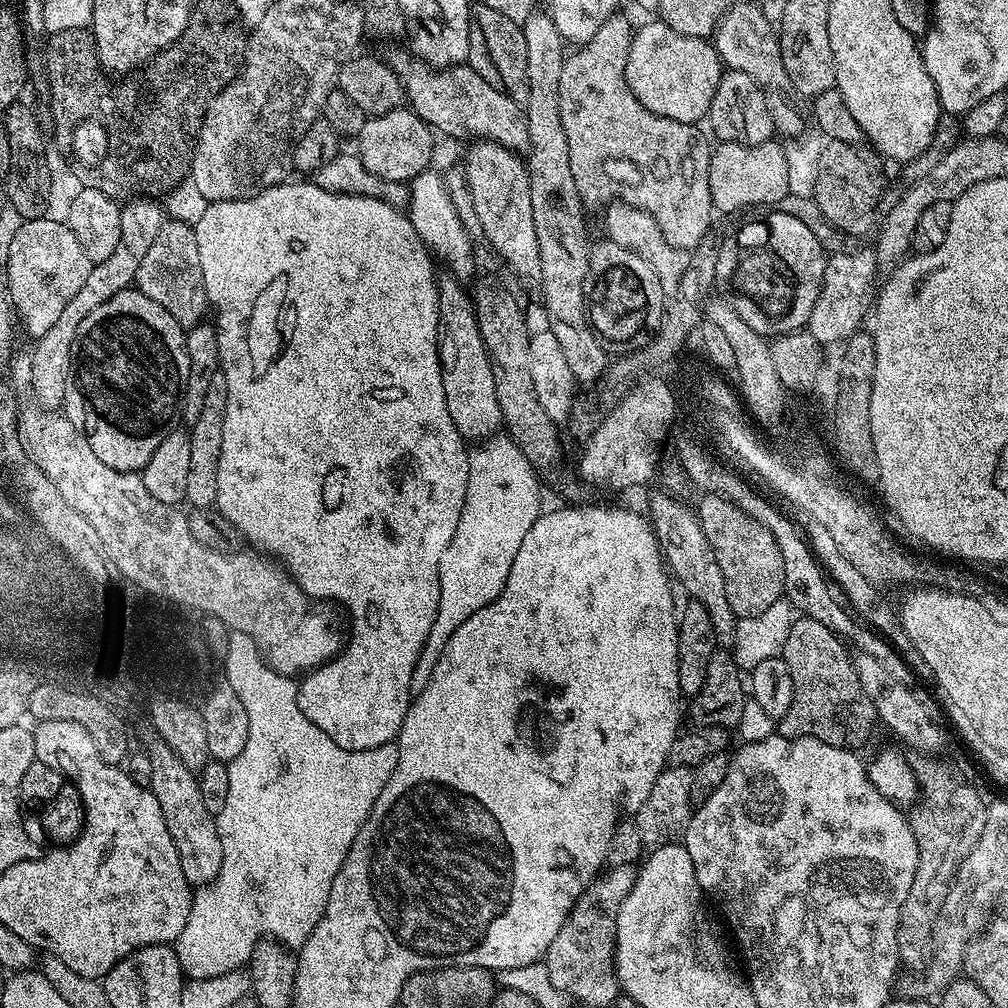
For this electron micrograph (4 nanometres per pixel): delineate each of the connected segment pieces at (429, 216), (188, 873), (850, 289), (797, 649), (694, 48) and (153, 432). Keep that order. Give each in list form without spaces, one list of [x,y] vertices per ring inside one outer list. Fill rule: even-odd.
[[[429,170],[418,174],[410,181],[406,215],[429,253],[435,254],[437,257],[439,257],[438,255],[444,256],[445,262],[449,264],[445,265],[450,269],[452,275],[465,282],[471,281],[477,275],[476,248],[472,245],[473,233],[466,230],[448,193],[448,185],[443,175],[439,176],[435,170]]]
[[[157,744],[149,751],[151,774],[148,787],[158,799],[166,830],[178,851],[182,872],[194,888],[206,886],[216,879],[221,868],[221,840],[218,838],[214,814],[206,810],[198,791],[195,773],[182,763],[170,749]]]
[[[871,247],[859,249],[852,253],[834,253],[828,256],[826,262],[826,270],[822,278],[822,290],[818,294],[818,302],[814,302],[814,310],[810,310],[810,318],[806,325],[806,331],[817,340],[821,346],[829,346],[828,344],[843,345],[844,341],[850,339],[855,332],[861,331],[863,322],[866,320],[866,312],[864,316],[864,307],[869,307],[870,301],[874,296],[876,284],[876,268],[878,269],[878,261],[876,253]]]
[[[807,618],[793,619],[782,655],[786,666],[790,666],[790,678],[794,678],[794,698],[790,702],[790,710],[786,710],[784,717],[778,721],[779,735],[787,740],[809,736],[830,746],[853,750],[860,750],[871,738],[872,731],[878,728],[874,702],[866,698],[866,690],[862,690],[862,682],[858,678],[853,657],[848,657],[847,651],[849,652],[849,649],[845,641],[820,622]]]
[[[652,19],[633,31],[630,54],[626,54],[626,82],[646,110],[662,118],[674,118],[674,122],[699,125],[707,117],[726,68],[711,39],[678,34],[663,20]]]
[[[132,286],[125,288],[123,292],[114,294],[114,298],[110,298],[110,302],[102,302],[102,306],[94,306],[94,310],[90,310],[90,314],[86,314],[86,318],[82,318],[82,323],[78,325],[78,330],[74,334],[74,342],[70,346],[70,362],[66,370],[66,394],[62,412],[75,428],[84,433],[86,442],[90,442],[90,450],[94,450],[96,457],[102,462],[106,462],[106,466],[119,472],[139,473],[146,466],[146,462],[150,462],[150,454],[154,454],[154,450],[158,450],[162,438],[166,438],[166,434],[172,432],[178,420],[180,402],[184,395],[184,384],[188,381],[188,371],[190,370],[190,358],[186,358],[184,333],[185,329],[181,328],[180,323],[166,310],[162,310],[162,306],[158,306],[158,302],[146,298],[146,294],[142,294]]]

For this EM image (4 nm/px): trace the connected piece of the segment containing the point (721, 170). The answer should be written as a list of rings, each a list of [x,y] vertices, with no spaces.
[[[775,139],[758,146],[720,142],[712,148],[710,194],[712,207],[717,213],[739,213],[740,208],[748,208],[751,204],[775,206],[780,199],[786,198],[789,190],[785,145],[776,143]]]

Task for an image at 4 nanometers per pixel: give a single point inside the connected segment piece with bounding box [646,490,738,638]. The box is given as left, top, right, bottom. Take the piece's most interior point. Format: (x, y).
(683, 545)

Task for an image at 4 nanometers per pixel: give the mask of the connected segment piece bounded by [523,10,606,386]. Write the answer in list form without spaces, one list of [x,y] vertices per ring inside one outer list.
[[[537,10],[523,25],[527,57],[529,59],[529,96],[526,101],[530,142],[526,153],[528,177],[530,178],[530,210],[534,210],[534,230],[538,230],[538,254],[540,255],[540,278],[538,287],[544,291],[544,312],[548,315],[547,327],[558,338],[566,362],[581,385],[592,386],[601,379],[606,369],[606,356],[589,319],[586,289],[588,287],[588,254],[590,239],[588,228],[584,225],[586,209],[574,186],[574,174],[570,171],[570,142],[566,142],[566,130],[562,130],[562,114],[558,102],[558,85],[562,79],[562,66],[566,59],[566,41],[558,34],[554,18],[547,11]]]

